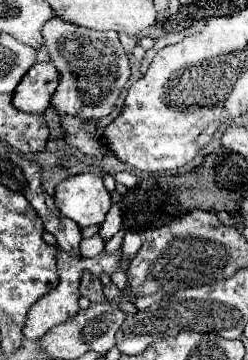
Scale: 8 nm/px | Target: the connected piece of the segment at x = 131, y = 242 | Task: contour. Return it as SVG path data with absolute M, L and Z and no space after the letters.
M127 232L125 238L123 238L123 250L125 250L125 254L135 254L135 252L139 252L139 248L141 248L139 234Z

